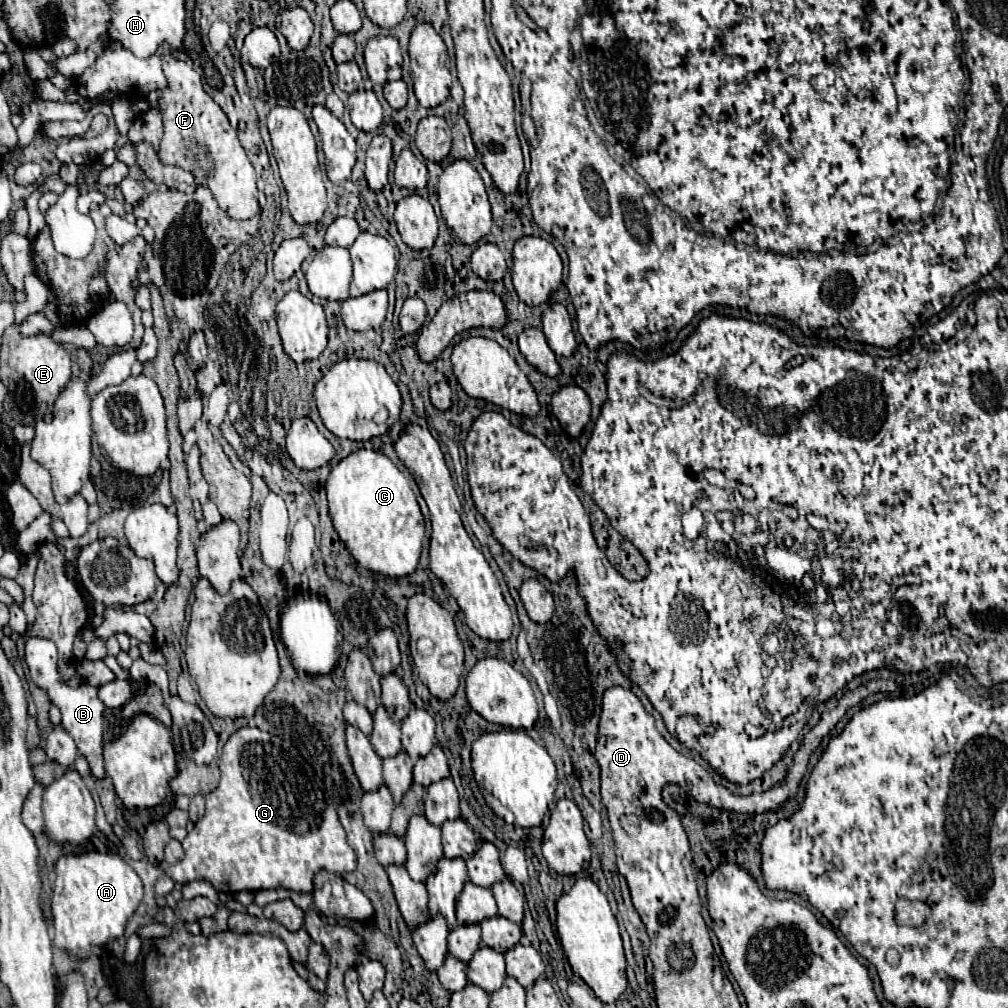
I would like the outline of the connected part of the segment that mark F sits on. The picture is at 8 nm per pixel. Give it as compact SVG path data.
M164 42L158 49L162 57L162 69L168 79L168 85L150 95L152 107L158 107L162 113L164 137L160 143L160 159L166 165L180 165L190 171L198 185L206 183L214 193L218 205L232 219L250 219L258 215L258 189L256 189L256 171L242 149L236 131L232 129L224 111L216 101L202 89L200 75L184 61L174 59L169 45Z

